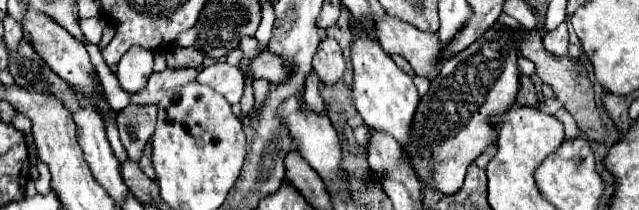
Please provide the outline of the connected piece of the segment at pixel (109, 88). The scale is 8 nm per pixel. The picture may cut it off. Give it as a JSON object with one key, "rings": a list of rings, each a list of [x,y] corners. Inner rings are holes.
{"rings":[[[86,44],[86,48],[88,48],[88,54],[92,58],[92,64],[96,66],[108,104],[114,111],[119,112],[130,104],[130,94],[122,90],[118,79],[112,74],[109,67],[106,66],[102,54],[96,50],[96,46],[94,44]]]}

